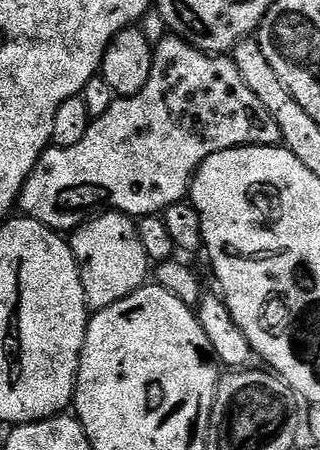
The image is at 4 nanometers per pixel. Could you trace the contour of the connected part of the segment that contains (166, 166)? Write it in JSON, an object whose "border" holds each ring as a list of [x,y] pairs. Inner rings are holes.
{"border":[[[174,33],[154,44],[153,50],[153,69],[141,93],[116,98],[101,117],[92,119],[85,137],[77,141],[77,145],[52,145],[44,151],[19,195],[17,207],[26,218],[35,219],[60,233],[71,233],[104,205],[132,217],[159,215],[169,205],[188,198],[195,170],[213,153],[234,147],[277,147],[282,144],[277,121],[269,117],[269,109],[265,109],[249,85],[241,81],[237,65],[226,54],[197,49]]]}

